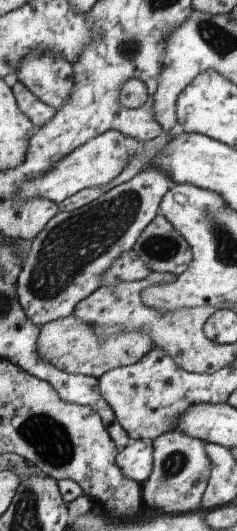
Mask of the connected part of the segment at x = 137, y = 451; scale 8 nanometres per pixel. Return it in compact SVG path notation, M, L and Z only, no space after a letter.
M144 440L130 442L116 455L116 464L129 479L143 483L153 469L152 451L151 442Z

